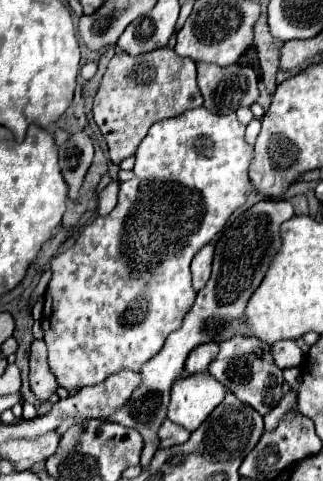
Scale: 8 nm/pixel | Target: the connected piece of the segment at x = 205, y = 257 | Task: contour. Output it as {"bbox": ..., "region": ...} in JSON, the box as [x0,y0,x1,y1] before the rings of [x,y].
{"bbox":[191,245,213,293],"region":[[[205,245],[195,255],[195,259],[191,263],[191,275],[193,275],[195,293],[199,293],[205,287],[205,283],[207,283],[207,279],[211,275],[211,261],[213,261],[213,245]]]}

